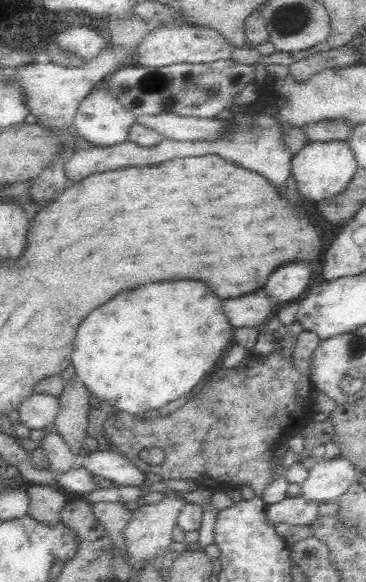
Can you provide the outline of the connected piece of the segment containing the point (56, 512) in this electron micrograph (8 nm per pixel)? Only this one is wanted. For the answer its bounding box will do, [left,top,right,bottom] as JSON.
[29,484,73,522]

